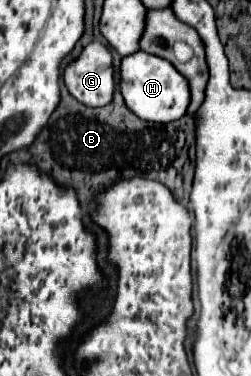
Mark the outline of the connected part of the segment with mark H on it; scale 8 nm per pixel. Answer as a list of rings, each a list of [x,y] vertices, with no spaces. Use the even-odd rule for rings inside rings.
[[[133,52],[121,58],[119,74],[123,80],[121,96],[127,108],[141,120],[173,122],[185,114],[189,106],[189,86],[187,80],[167,60],[161,60],[159,56],[151,56],[147,52]]]

